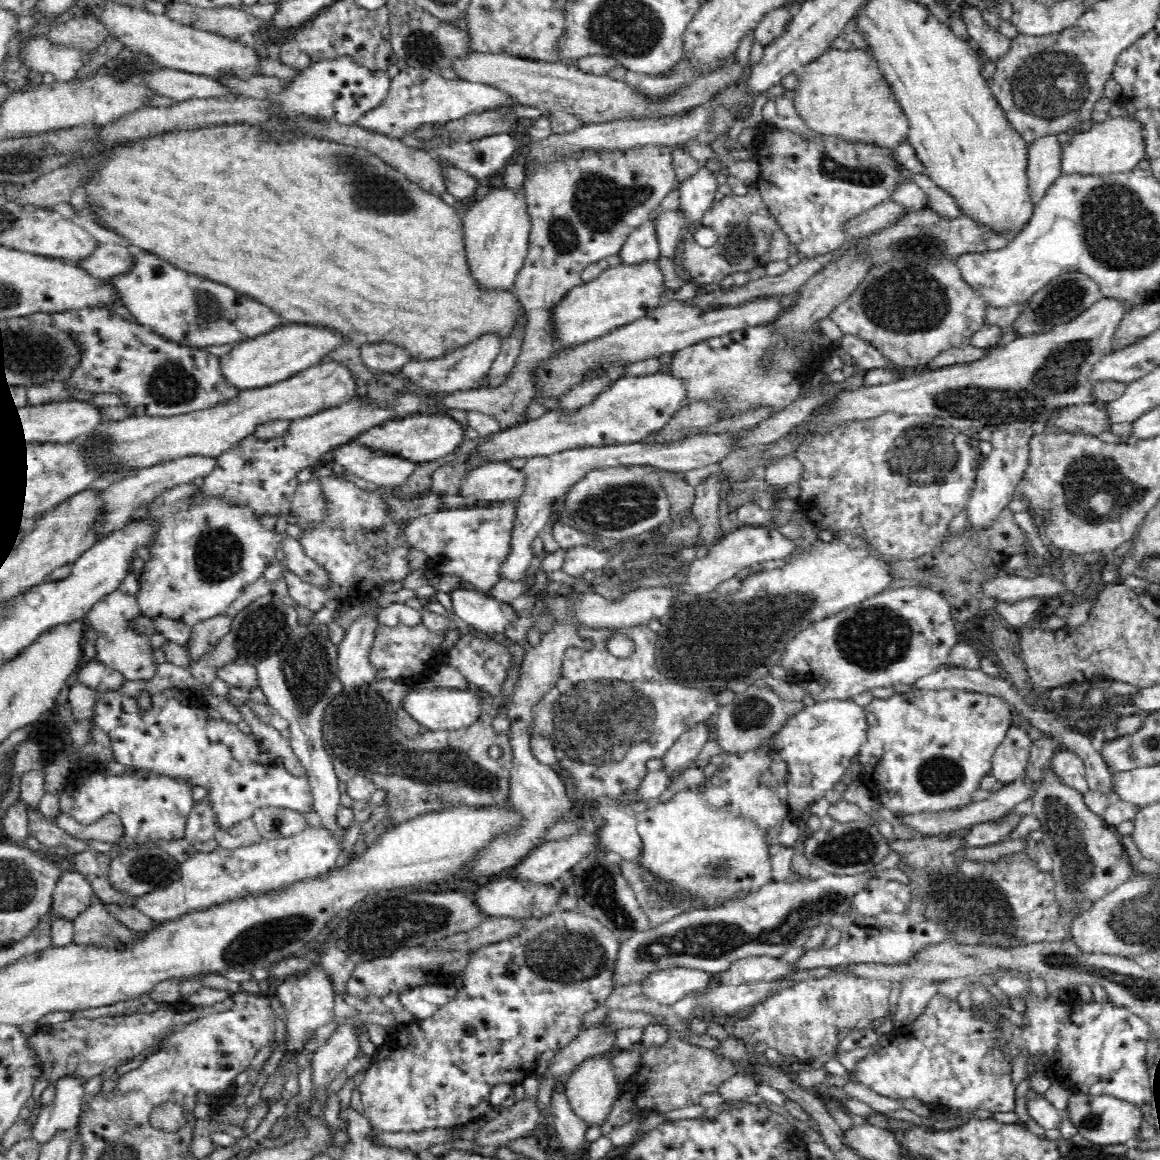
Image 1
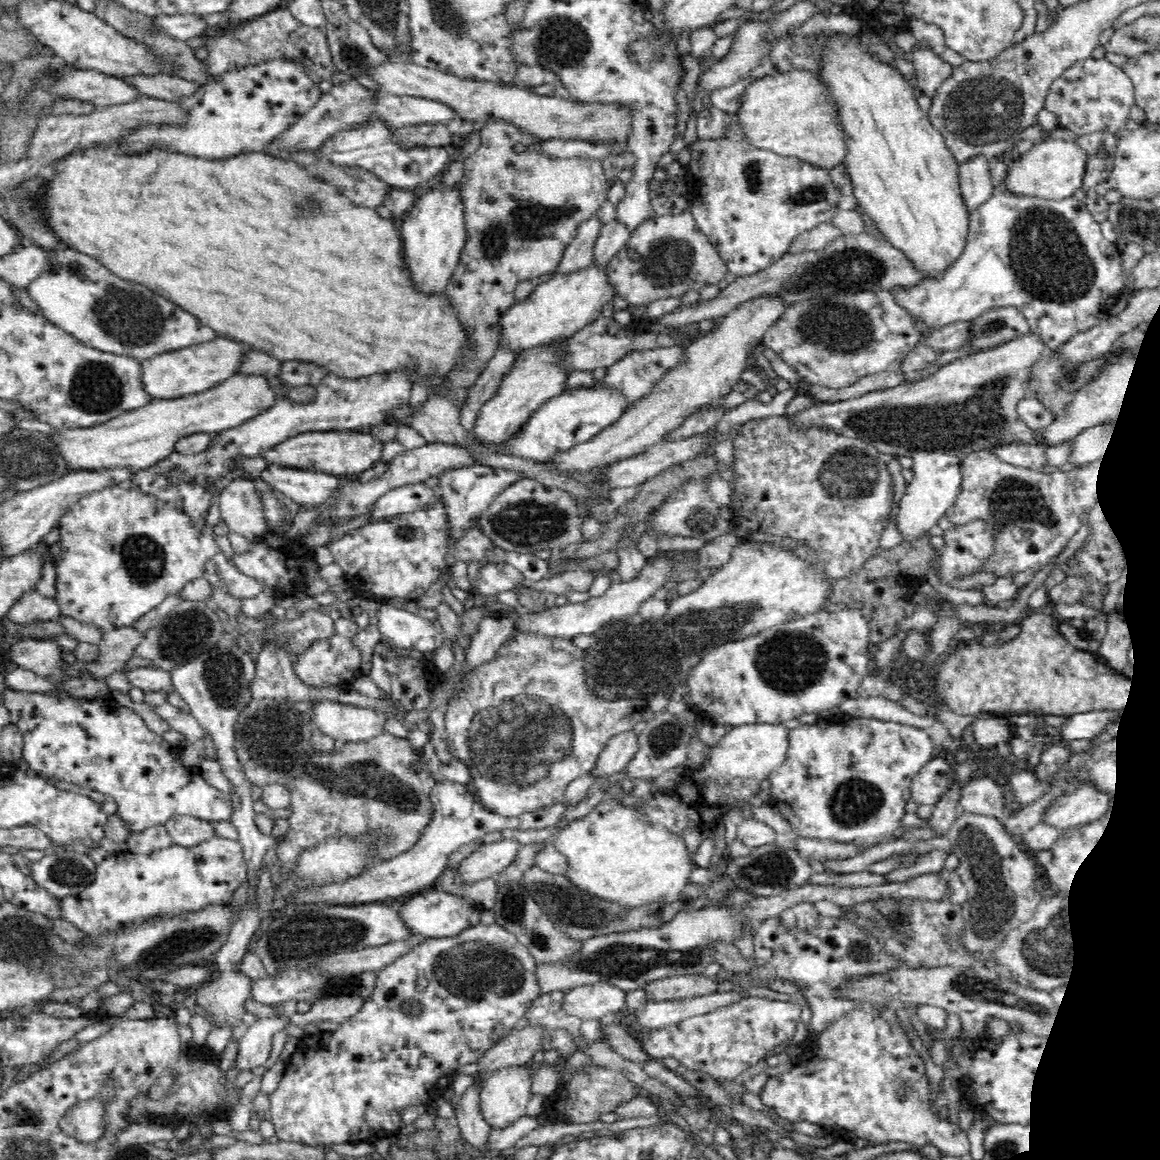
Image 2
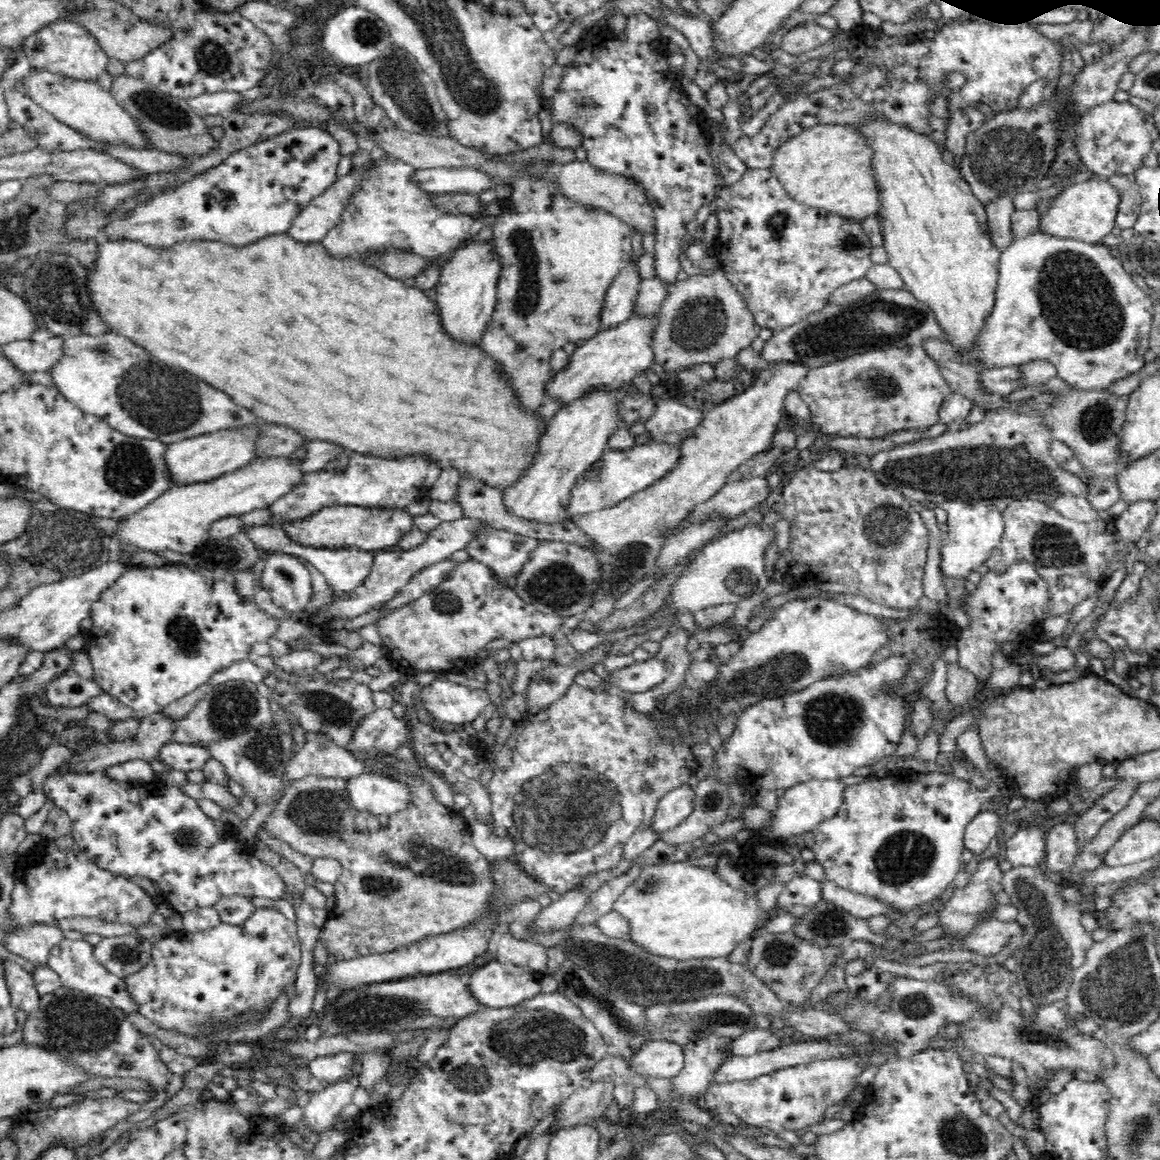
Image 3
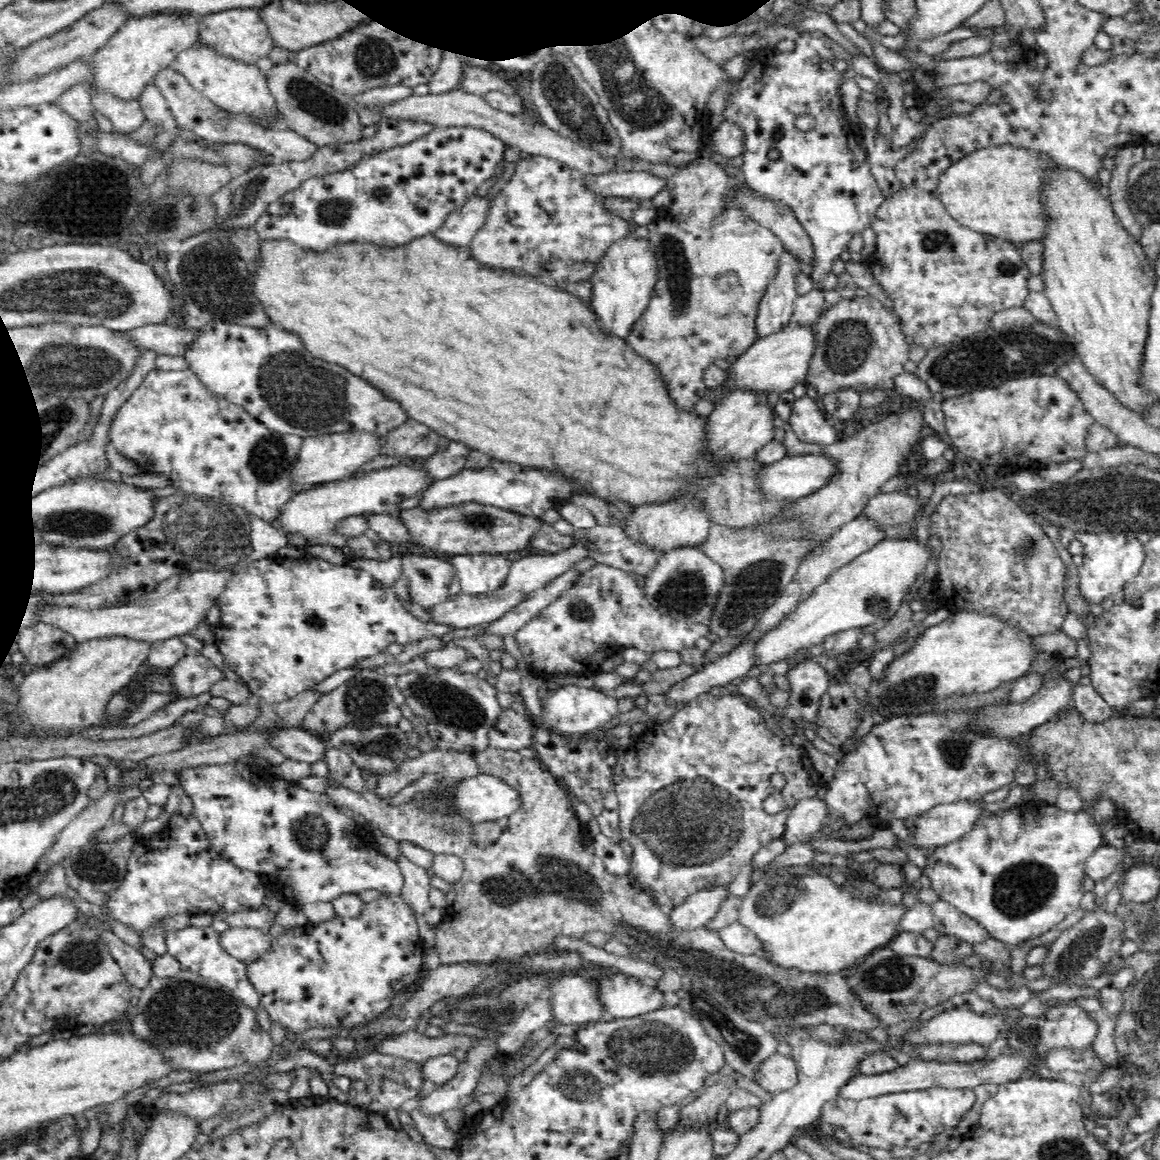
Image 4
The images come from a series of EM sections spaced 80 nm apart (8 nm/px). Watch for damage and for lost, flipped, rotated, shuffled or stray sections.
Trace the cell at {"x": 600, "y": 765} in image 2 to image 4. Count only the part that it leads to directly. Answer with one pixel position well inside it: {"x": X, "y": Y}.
{"x": 809, "y": 817}

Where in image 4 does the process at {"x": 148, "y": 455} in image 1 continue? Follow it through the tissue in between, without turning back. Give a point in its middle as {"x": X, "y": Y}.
{"x": 312, "y": 513}

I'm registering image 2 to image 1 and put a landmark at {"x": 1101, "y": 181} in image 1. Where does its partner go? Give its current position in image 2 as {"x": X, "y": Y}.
{"x": 1032, "y": 210}

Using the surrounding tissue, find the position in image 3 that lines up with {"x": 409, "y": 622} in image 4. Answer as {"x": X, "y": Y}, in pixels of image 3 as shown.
{"x": 276, "y": 625}

